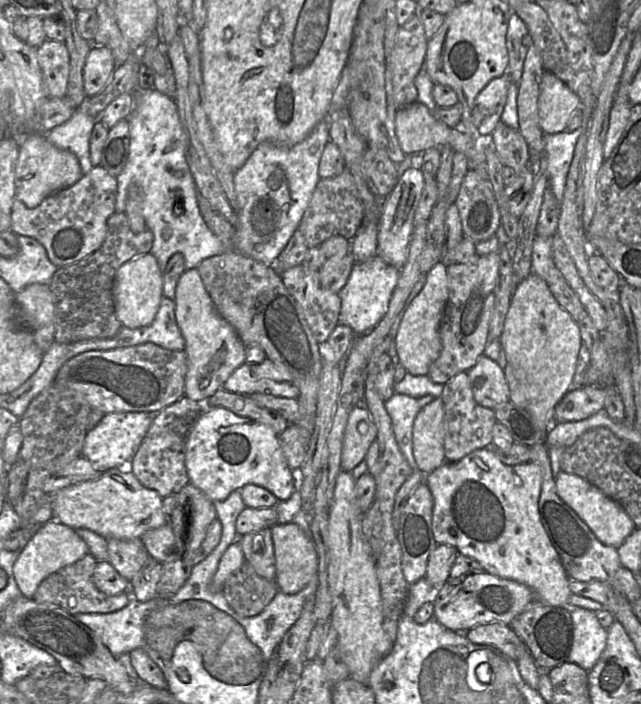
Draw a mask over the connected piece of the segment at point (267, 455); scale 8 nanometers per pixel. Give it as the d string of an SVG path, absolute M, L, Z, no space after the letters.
M223 407L205 408L191 426L185 443L185 466L189 482L211 501L222 501L246 484L254 484L270 491L279 501L290 498L295 490L292 469L280 448L278 434L260 422L240 417Z

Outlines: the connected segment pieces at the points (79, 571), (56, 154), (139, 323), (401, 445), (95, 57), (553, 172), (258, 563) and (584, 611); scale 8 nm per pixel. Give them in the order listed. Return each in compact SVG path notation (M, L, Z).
M90 554L77 562L68 565L44 579L37 588L33 598L40 603L56 605L68 613L110 613L124 608L131 599L135 599L132 591L118 595L106 595L93 582L93 572L98 561Z
M32 132L19 140L18 157L14 167L15 199L27 207L38 206L47 196L73 185L83 176L76 155L55 146L49 141L47 133Z
M149 252L122 264L114 277L112 295L122 326L139 328L149 325L157 314L163 296L163 273L156 258Z
M395 392L384 403L384 407L391 419L398 448L413 471L417 470L417 464L413 456L413 423L419 411L435 398L432 395L415 398Z
M92 45L83 68L83 87L87 97L97 94L115 69L114 57L105 45Z
M583 128L574 131L564 130L543 137L543 157L549 185L559 203L562 202L567 184L567 177L574 157L578 139L583 134Z
M271 528L250 532L238 537L237 541L241 546L244 560L255 572L267 580L275 581L276 565Z
M572 594L569 599L570 614L573 622L573 643L568 662L575 663L590 671L598 663L604 652L608 631L599 623L597 611L607 610L601 603Z

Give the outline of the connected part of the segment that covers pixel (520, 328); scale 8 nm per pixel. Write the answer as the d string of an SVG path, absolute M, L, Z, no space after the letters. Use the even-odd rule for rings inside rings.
M531 273L514 290L500 341L508 363L512 366L514 375L526 397L527 412L541 430L549 432L551 426L556 423L557 404L573 386L578 356L583 343L579 326L569 312L558 303L547 282Z

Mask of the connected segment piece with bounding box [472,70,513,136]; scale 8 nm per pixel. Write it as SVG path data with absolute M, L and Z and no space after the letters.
M507 70L492 79L477 95L472 109L472 122L483 136L491 136L500 122L512 81Z

